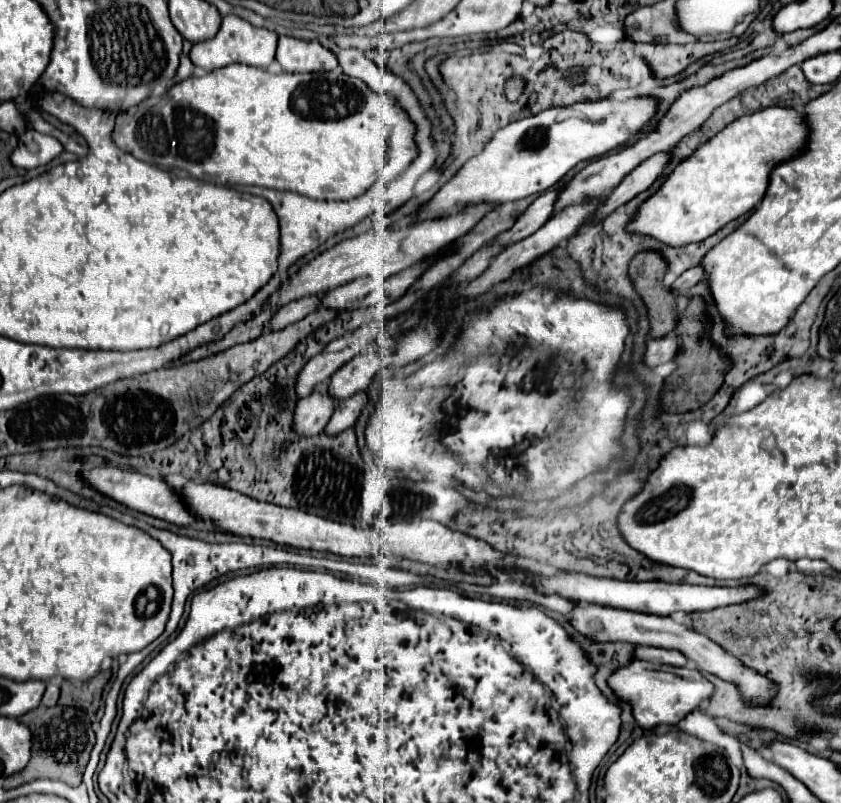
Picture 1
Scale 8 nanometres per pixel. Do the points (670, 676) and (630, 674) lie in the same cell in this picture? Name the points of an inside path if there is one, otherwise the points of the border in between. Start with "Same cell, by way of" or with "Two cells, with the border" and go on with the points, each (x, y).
Same cell, by way of (643, 677)

